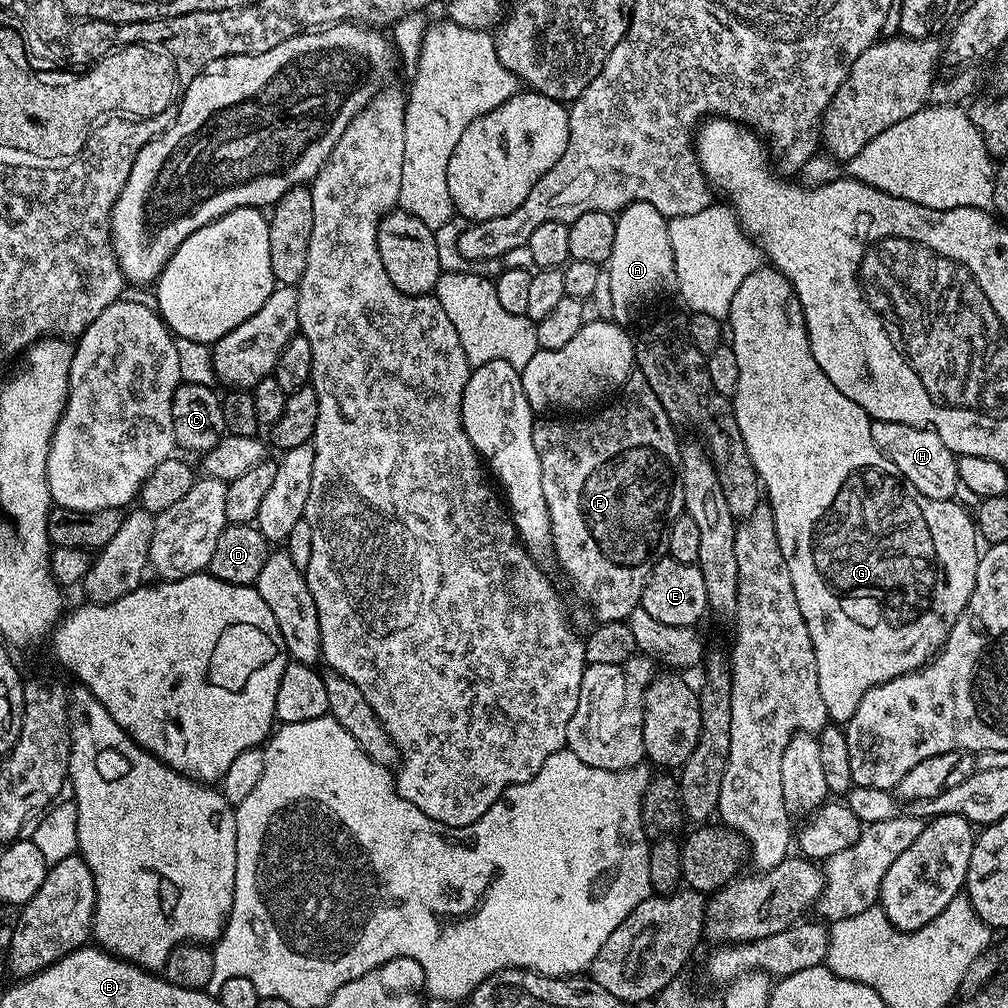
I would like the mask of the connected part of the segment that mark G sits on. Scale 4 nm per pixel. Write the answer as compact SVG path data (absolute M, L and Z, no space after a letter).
M761 266L755 268L755 270L748 275L746 282L742 282L742 286L738 286L738 294L734 294L734 302L730 302L730 310L728 311L726 324L727 327L732 327L730 346L734 350L734 358L738 358L738 390L734 397L738 430L742 434L742 442L750 454L750 462L754 462L754 470L760 475L760 483L763 491L766 493L766 502L772 507L772 513L774 514L774 530L778 534L778 546L782 550L782 558L786 562L786 570L790 570L790 582L794 586L794 598L798 598L798 610L802 610L802 618L806 618L806 630L810 630L810 642L814 646L814 658L818 666L818 690L822 690L822 702L826 702L829 721L844 726L847 725L848 719L854 714L854 710L858 710L858 702L862 702L862 698L871 688L879 684L890 682L899 676L904 676L907 672L915 672L916 669L924 667L924 665L944 647L944 643L950 634L950 630L954 626L954 622L958 622L958 614L964 612L964 607L970 602L970 594L976 585L976 561L978 559L978 548L976 552L976 544L978 545L976 522L970 515L969 509L967 512L962 505L956 504L957 501L955 499L935 500L934 498L926 498L926 494L922 494L913 484L908 483L908 479L900 473L898 466L894 466L894 462L890 462L890 458L886 458L880 453L872 437L872 417L868 415L866 410L862 410L862 406L858 406L858 402L846 398L846 394L842 394L842 390L838 390L838 386L834 386L834 382L830 382L830 378L826 378L826 374L822 374L818 362L814 362L814 354L810 354L810 342L808 341L806 330L804 329L802 306L798 302L796 291L792 289L792 284L778 269L771 266Z

